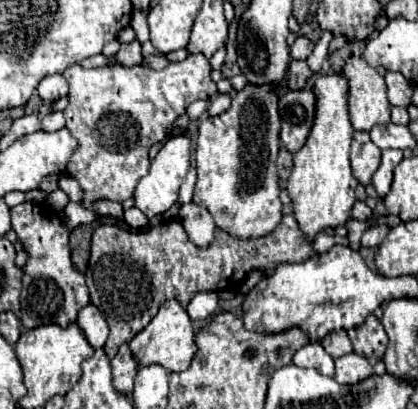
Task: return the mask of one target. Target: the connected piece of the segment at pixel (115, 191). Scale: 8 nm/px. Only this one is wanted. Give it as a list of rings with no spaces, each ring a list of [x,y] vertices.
[[[189,55],[181,63],[169,63],[165,69],[155,71],[147,65],[109,65],[97,69],[85,69],[81,65],[71,65],[65,69],[63,77],[69,81],[69,105],[63,111],[67,119],[67,129],[77,139],[77,149],[73,151],[67,163],[67,175],[79,181],[85,191],[83,205],[91,205],[97,199],[111,199],[111,201],[125,201],[133,197],[133,189],[137,181],[149,169],[149,149],[167,139],[167,131],[175,117],[183,115],[185,109],[197,99],[209,99],[217,93],[217,87],[211,81],[211,67],[207,57],[203,55]]]

